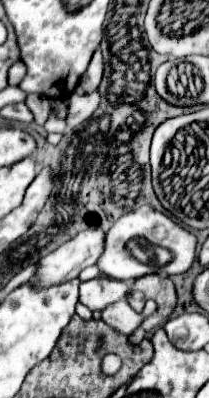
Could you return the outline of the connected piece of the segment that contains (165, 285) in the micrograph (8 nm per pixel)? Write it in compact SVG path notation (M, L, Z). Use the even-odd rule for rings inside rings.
M150 273L150 275L144 275L142 279L136 279L136 283L132 285L126 299L134 311L142 311L144 303L148 299L154 299L158 303L156 313L152 313L148 319L144 319L144 323L130 335L130 343L134 343L134 345L140 343L148 331L164 325L176 307L174 283L168 277L160 277L158 273Z

